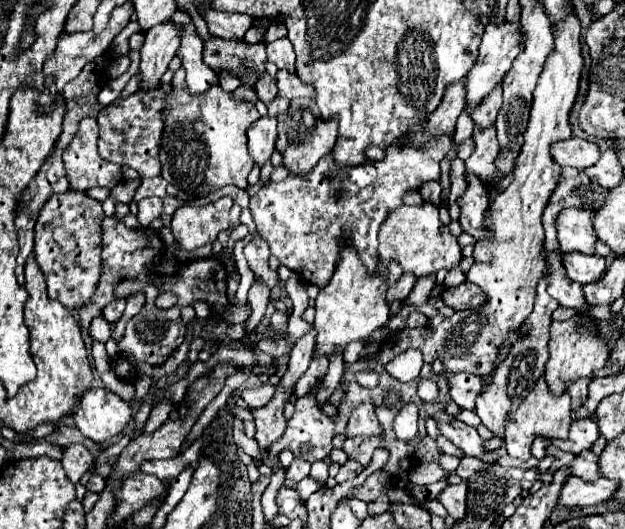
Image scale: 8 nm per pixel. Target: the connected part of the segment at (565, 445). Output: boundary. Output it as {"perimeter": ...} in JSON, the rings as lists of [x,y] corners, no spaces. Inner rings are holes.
{"perimeter":[[[587,418],[587,420],[571,422],[569,438],[567,440],[555,440],[553,444],[563,452],[579,454],[583,450],[591,450],[591,446],[595,444],[597,438],[599,438],[599,430],[595,428],[595,422]]]}

